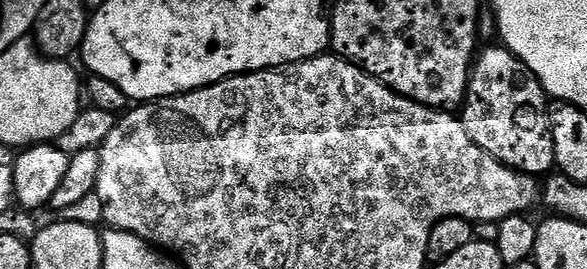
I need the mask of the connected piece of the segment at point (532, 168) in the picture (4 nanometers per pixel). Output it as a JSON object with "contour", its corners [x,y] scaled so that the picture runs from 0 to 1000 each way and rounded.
{"contour":[[[848,175],[825,197],[826,186],[807,223],[806,264],[799,279],[799,342],[782,420],[782,446],[792,465],[796,502],[802,502],[802,517],[816,546],[823,546],[823,561],[889,651],[940,647],[945,628],[945,561],[935,483],[937,379],[932,372],[928,327],[922,320],[922,294],[869,182]]]}

